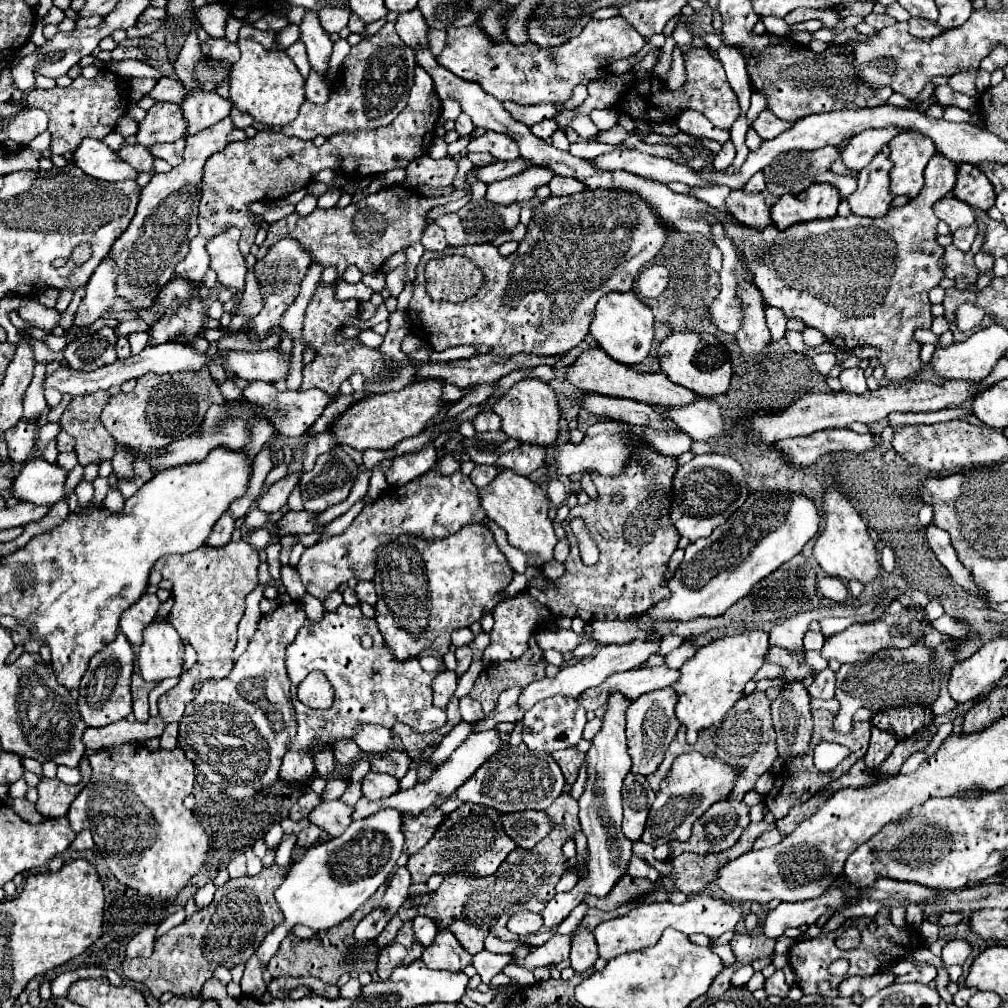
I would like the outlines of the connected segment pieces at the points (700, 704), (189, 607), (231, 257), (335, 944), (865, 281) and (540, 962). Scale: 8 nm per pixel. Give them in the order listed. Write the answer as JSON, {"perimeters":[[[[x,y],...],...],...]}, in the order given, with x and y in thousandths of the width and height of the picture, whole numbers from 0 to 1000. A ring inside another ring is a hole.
{"perimeters":[[[[739,625],[731,629],[723,629],[711,633],[699,641],[695,641],[688,653],[684,653],[676,663],[674,675],[668,679],[672,685],[672,700],[670,708],[678,720],[682,720],[682,736],[688,738],[691,734],[691,726],[695,722],[707,720],[715,716],[719,706],[735,692],[739,679],[751,669],[757,661],[759,649],[763,645],[761,627],[757,625]]],[[[243,536],[227,538],[219,546],[199,542],[186,550],[160,554],[152,563],[172,577],[174,601],[166,615],[195,647],[195,657],[180,671],[180,677],[158,692],[158,710],[164,718],[178,716],[186,696],[191,694],[191,679],[205,673],[223,673],[231,663],[231,643],[235,637],[235,619],[243,607],[243,591],[255,581],[255,546]]],[[[225,226],[223,230],[211,234],[205,240],[205,250],[209,256],[209,268],[213,268],[215,278],[225,284],[231,286],[235,290],[241,288],[243,284],[243,256],[237,250],[237,228],[235,226]]],[[[380,877],[370,891],[366,891],[348,911],[344,911],[342,915],[338,915],[338,917],[332,919],[332,921],[314,925],[313,929],[309,929],[309,931],[305,931],[305,933],[299,933],[299,931],[287,927],[287,929],[279,935],[275,946],[273,946],[273,948],[267,952],[267,956],[265,956],[265,962],[269,964],[269,968],[271,968],[271,970],[279,970],[279,968],[297,970],[297,968],[301,968],[301,966],[307,966],[307,968],[313,968],[313,970],[316,970],[316,972],[320,972],[320,974],[334,976],[340,946],[342,946],[344,938],[352,935],[350,923],[352,923],[354,915],[356,915],[362,907],[366,907],[370,901],[374,901],[374,897],[378,895],[378,891],[380,891],[380,887],[382,887],[382,881],[384,881],[384,879]]],[[[928,151],[928,155],[922,159],[922,163],[920,163],[920,167],[918,167],[918,185],[916,185],[914,192],[910,194],[910,198],[900,200],[900,202],[894,204],[894,206],[884,206],[884,208],[882,208],[878,214],[874,214],[874,216],[856,216],[856,214],[844,212],[844,214],[840,214],[840,216],[830,214],[830,216],[822,216],[822,218],[818,218],[818,220],[795,220],[795,224],[785,224],[783,228],[777,228],[777,230],[775,230],[775,228],[771,228],[769,224],[761,224],[759,228],[747,228],[747,226],[741,226],[741,224],[733,222],[727,214],[713,212],[711,208],[709,208],[707,212],[711,212],[711,216],[715,216],[715,220],[719,220],[719,228],[723,228],[723,236],[727,236],[727,240],[731,240],[731,244],[735,244],[735,252],[739,252],[739,262],[743,264],[743,268],[747,268],[747,280],[749,280],[749,284],[755,288],[755,292],[757,292],[761,304],[771,304],[771,306],[775,306],[775,308],[779,310],[779,313],[781,313],[783,317],[785,317],[785,315],[791,315],[791,317],[795,317],[799,323],[805,323],[805,325],[811,325],[811,313],[813,313],[813,319],[814,319],[814,325],[816,325],[818,335],[820,335],[824,341],[828,341],[830,345],[834,345],[834,347],[838,347],[838,343],[868,343],[868,345],[872,345],[874,351],[872,351],[870,355],[864,357],[864,365],[868,365],[868,363],[878,363],[878,373],[880,373],[882,377],[894,377],[894,375],[902,375],[902,373],[912,371],[912,361],[914,361],[914,357],[912,357],[912,347],[914,347],[914,341],[906,337],[906,329],[908,329],[910,325],[922,325],[922,323],[924,323],[926,313],[924,313],[924,300],[922,300],[920,292],[922,292],[922,288],[928,286],[928,284],[934,280],[934,276],[936,276],[936,272],[934,272],[934,262],[932,262],[932,260],[934,260],[934,248],[936,248],[936,244],[932,244],[930,238],[928,238],[928,232],[930,232],[930,230],[928,230],[928,224],[932,222],[932,216],[928,214],[926,204],[928,204],[928,200],[932,200],[934,196],[938,196],[941,190],[945,190],[947,181],[949,181],[949,169],[951,169],[951,163],[949,163],[949,161],[941,159],[941,157],[936,155],[934,151]],[[811,282],[842,282],[842,284],[828,284],[828,286],[820,288],[820,292],[818,292],[818,296],[816,296],[816,300],[814,300],[814,304],[813,304],[813,312],[811,312]]],[[[549,929],[545,935],[541,935],[539,938],[531,940],[525,948],[521,950],[515,950],[509,954],[509,958],[517,958],[525,964],[529,964],[531,960],[535,958],[543,958],[547,954],[559,954],[559,952],[564,952],[564,929]]]]}

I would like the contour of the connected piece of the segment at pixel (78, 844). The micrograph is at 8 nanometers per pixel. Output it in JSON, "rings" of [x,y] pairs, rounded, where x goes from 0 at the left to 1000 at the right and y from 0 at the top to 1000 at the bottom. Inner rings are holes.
{"rings":[[[80,823],[74,833],[70,835],[70,841],[72,843],[86,843],[86,841],[92,841],[92,831],[90,831],[90,825],[88,823]]]}

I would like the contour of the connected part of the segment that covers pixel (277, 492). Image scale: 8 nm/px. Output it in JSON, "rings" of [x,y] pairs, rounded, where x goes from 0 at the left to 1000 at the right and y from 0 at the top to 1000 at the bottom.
{"rings":[[[297,468],[285,472],[285,474],[279,474],[277,478],[273,478],[271,482],[267,482],[259,494],[255,496],[255,504],[269,510],[269,508],[277,508],[283,500],[285,500],[285,494],[289,490],[289,486],[293,484],[293,480],[297,478]]]}

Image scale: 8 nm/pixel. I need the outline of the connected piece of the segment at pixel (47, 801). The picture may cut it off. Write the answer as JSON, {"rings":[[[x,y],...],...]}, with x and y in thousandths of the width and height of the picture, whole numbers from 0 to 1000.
{"rings":[[[86,751],[79,754],[78,762],[81,774],[76,779],[63,778],[57,772],[41,772],[37,784],[39,784],[39,794],[37,794],[37,804],[45,812],[61,812],[66,808],[70,796],[74,790],[82,784],[90,771],[90,761]]]}

